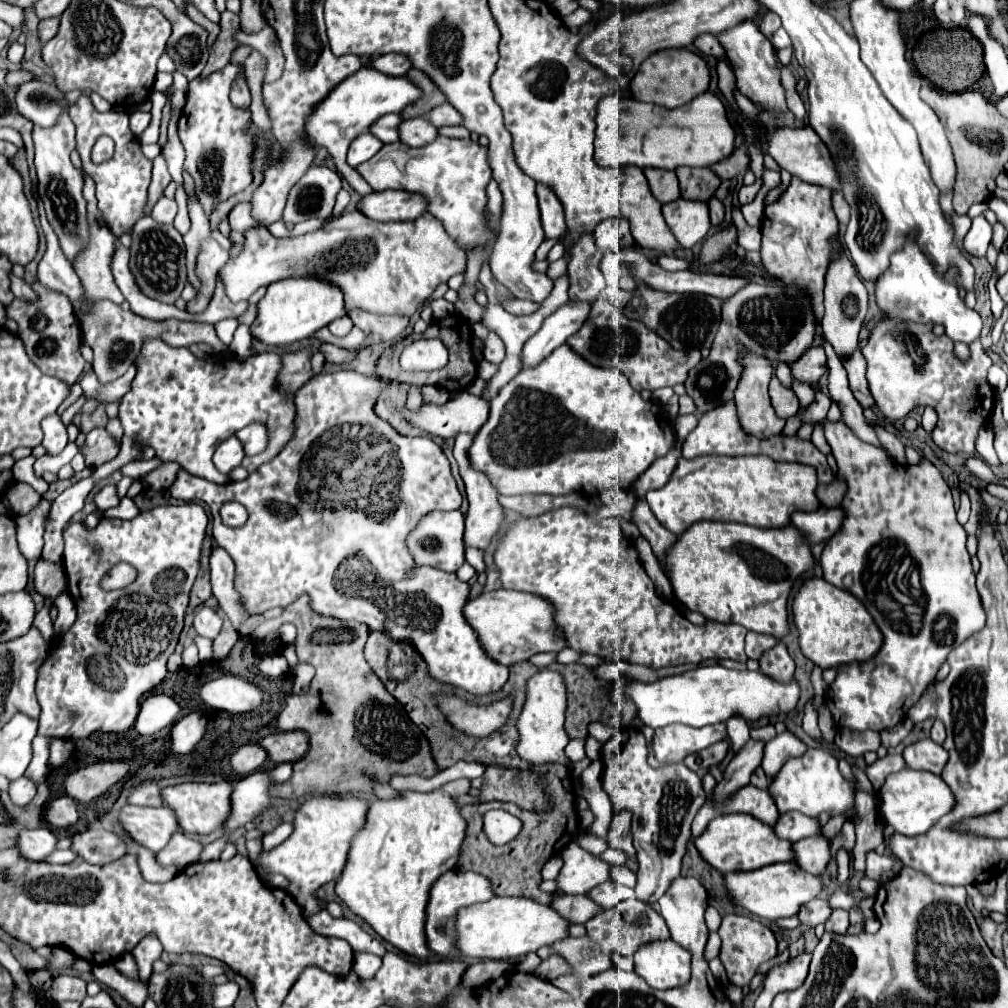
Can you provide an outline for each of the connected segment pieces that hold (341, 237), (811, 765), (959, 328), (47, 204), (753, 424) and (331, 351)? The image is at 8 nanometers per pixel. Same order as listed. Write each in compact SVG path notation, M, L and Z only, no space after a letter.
M350 211L336 219L326 221L326 227L322 227L320 231L306 233L300 237L276 239L268 233L266 227L250 229L246 231L246 249L242 251L242 257L228 261L220 269L220 275L224 279L226 295L234 303L250 299L250 295L262 285L270 285L286 277L306 275L308 271L312 271L312 275L318 273L318 277L324 277L336 283L344 291L348 311L360 307L378 315L408 315L410 317L418 307L424 305L424 301L436 291L438 285L448 283L452 275L462 273L464 269L466 269L466 251L462 251L462 247L458 247L458 243L454 243L454 239L446 235L446 229L442 227L442 223L438 223L438 219L434 219L434 215L424 213L422 217L414 221L384 223L384 221L366 219L366 215L362 215L360 211Z
M808 749L802 757L788 759L780 773L770 781L768 785L770 795L774 797L778 811L800 811L804 815L818 817L822 811L828 811L832 815L838 815L842 811L848 813L848 819L852 819L852 807L854 807L854 789L852 783L848 783L840 771L838 761L834 755L830 755L824 749Z
M912 231L900 251L890 255L890 269L882 273L876 281L876 303L878 307L896 319L906 319L912 323L932 323L944 325L946 335L952 341L972 343L980 337L982 319L974 309L968 309L958 295L958 289L948 283L944 277L936 275L934 263L924 255L916 243L916 233Z
M75 90L65 94L66 104L54 127L34 127L32 139L36 149L36 175L38 175L38 197L44 203L46 217L54 227L64 255L72 261L76 253L86 245L88 225L86 225L86 201L82 199L82 175L70 163L70 153L76 147L74 141L74 123L69 117L70 107L82 95Z
M746 355L742 359L742 365L744 365L744 373L742 373L742 379L738 383L738 389L736 389L736 409L738 409L738 419L740 419L740 425L742 429L746 429L750 435L754 437L762 437L762 439L768 439L772 435L778 435L784 427L784 419L780 419L774 409L770 407L770 399L768 399L768 383L770 383L770 377L774 373L774 367L770 365L768 359L764 357L756 357L756 355Z
M321 343L319 351L325 356L326 362L332 364L346 363L356 353L356 351L348 351L348 349L342 349L342 347L334 347L334 345L329 343Z

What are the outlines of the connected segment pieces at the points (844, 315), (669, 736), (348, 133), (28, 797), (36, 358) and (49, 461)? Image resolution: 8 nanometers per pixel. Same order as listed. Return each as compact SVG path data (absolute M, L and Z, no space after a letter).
M838 251L838 255L832 259L828 271L826 271L826 287L824 287L824 319L822 319L822 333L824 339L830 341L834 351L840 359L854 353L858 347L858 333L864 323L866 311L868 311L868 291L864 283L856 277L854 265L850 263L846 251Z
M670 725L660 727L654 735L654 753L658 761L680 763L686 755L708 747L710 743L726 739L726 725L710 725L710 727L686 727L686 725Z
M362 67L360 71L356 71L354 75L350 75L348 79L344 79L308 117L306 121L306 131L310 133L310 137L326 147L330 151L330 155L336 161L336 169L342 173L342 177L362 195L370 195L374 193L374 189L358 175L356 169L348 167L346 163L346 151L350 147L350 143L366 133L370 129L370 125L374 125L382 115L386 113L400 113L404 111L408 105L416 103L420 97L424 95L424 91L410 81L406 75L402 77L392 77L392 75L382 75L382 71L374 71L372 67Z
M20 777L16 781L10 781L10 799L16 805L26 805L34 799L36 795L36 783L32 783L26 777Z
M38 279L30 287L38 295L36 301L14 299L10 305L6 305L6 317L18 323L18 337L24 341L30 361L42 373L58 377L66 383L76 383L82 377L82 369L84 369L84 357L80 355L82 333L80 333L76 311L74 307L70 307L70 299L66 299L66 295L58 295L58 291L50 291L48 287L42 287Z
M68 443L66 449L64 449L60 455L56 455L56 457L42 455L42 457L36 459L36 463L34 463L34 473L36 473L36 477L42 477L46 471L58 473L60 467L66 465L66 463L70 463L70 459L72 459L76 453L78 453L78 445L76 445L76 443Z

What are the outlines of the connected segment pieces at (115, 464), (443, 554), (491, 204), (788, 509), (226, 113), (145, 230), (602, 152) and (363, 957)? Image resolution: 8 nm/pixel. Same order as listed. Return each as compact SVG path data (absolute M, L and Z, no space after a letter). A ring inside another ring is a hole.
M144 339L142 349L140 349L140 353L138 353L138 357L134 361L134 367L136 367L136 377L132 381L132 389L124 395L122 405L120 405L120 419L122 419L122 425L124 425L122 451L111 461L94 469L90 477L74 483L62 495L56 497L56 501L52 503L50 513L46 517L46 525L44 525L42 555L48 561L60 561L62 559L62 549L64 549L62 533L64 533L64 527L68 525L70 517L84 507L88 493L92 491L94 485L119 470L122 466L130 463L130 461L140 461L144 447L152 447L162 461L176 461L188 473L218 483L218 469L212 463L212 455L214 455L216 447L222 441L232 437L242 427L246 427L246 425L250 425L254 421L262 421L270 429L270 443L268 443L266 451L256 457L256 462L255 456L246 456L242 461L241 465L249 473L255 471L258 465L272 459L286 445L286 441L292 437L296 409L294 409L292 399L284 401L280 397L280 393L276 391L276 375L280 371L280 357L276 353L272 353L272 351L252 355L250 359L244 359L244 361L236 361L236 359L226 357L226 355L218 357L216 361L210 361L210 359L196 357L186 347L170 347L168 343L162 343L160 339Z
M432 511L408 535L408 549L412 551L418 565L432 565L444 571L456 571L466 561L462 533L464 533L464 517L460 511L448 511L448 513Z
M492 179L486 187L486 195L488 195L488 209L494 217L500 217L500 211L502 211L502 193L498 189L498 183Z
M704 455L694 461L680 459L670 481L662 489L648 491L646 497L656 519L668 531L682 535L698 521L734 521L762 529L786 527L794 511L820 509L816 487L814 467L804 463L774 461L768 455Z
M230 63L208 77L190 81L188 101L178 119L178 137L186 151L184 171L192 175L198 203L208 217L218 203L244 191L252 183L252 157L258 129L250 119L250 109L240 109L230 103L230 87L234 85L234 75L238 75L238 71L242 71L240 65Z
M152 217L140 219L132 229L132 245L130 245L130 271L148 297L154 297L162 303L174 305L186 285L186 247L182 233L174 225L156 223ZM174 249L174 259L172 259Z
M704 93L678 109L666 109L618 95L604 97L598 103L594 159L602 167L712 167L734 153L734 143L736 133L726 119L726 109L712 93Z
M355 953L353 970L360 979L370 979L376 975L376 971L380 969L382 959L376 955L369 953Z

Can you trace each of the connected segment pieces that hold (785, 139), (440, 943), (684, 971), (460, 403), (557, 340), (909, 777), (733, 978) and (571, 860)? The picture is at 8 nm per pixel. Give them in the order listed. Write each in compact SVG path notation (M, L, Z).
M778 127L776 131L766 131L766 143L768 143L768 151L772 155L772 159L780 165L780 169L786 169L790 175L806 181L806 183L814 183L814 185L822 185L828 187L830 191L840 191L842 183L838 183L838 171L834 167L834 161L830 159L830 151L828 147L822 143L822 139L818 139L816 131L812 127Z
M458 869L448 871L446 875L442 875L430 891L430 901L426 907L426 941L430 945L430 949L438 955L456 955L456 915L462 907L480 903L480 901L490 901L492 897L496 897L494 887L490 883L490 879L486 879L484 875L478 873L462 873Z
M672 939L654 941L634 955L634 971L654 989L674 989L690 981L692 955Z
M462 392L440 407L424 403L418 413L404 409L404 417L430 435L454 439L460 433L476 435L490 417L490 405L482 397Z
M570 299L566 305L558 307L552 315L548 315L540 331L534 333L522 349L524 367L538 365L548 353L566 343L566 339L574 335L582 327L582 323L586 323L590 307L592 307L590 303Z
M904 769L886 779L880 789L880 817L888 821L894 831L902 835L922 835L926 833L940 817L954 809L954 793L940 775L928 771Z
M726 915L726 917L722 917L722 925L718 929L718 935L722 939L720 961L726 967L729 982L738 987L749 985L750 979L756 975L756 969L760 967L760 963L776 957L774 933L756 919L750 919L744 915Z
M570 843L564 851L564 867L558 875L558 889L566 895L582 895L610 879L612 865L588 853L578 843Z

